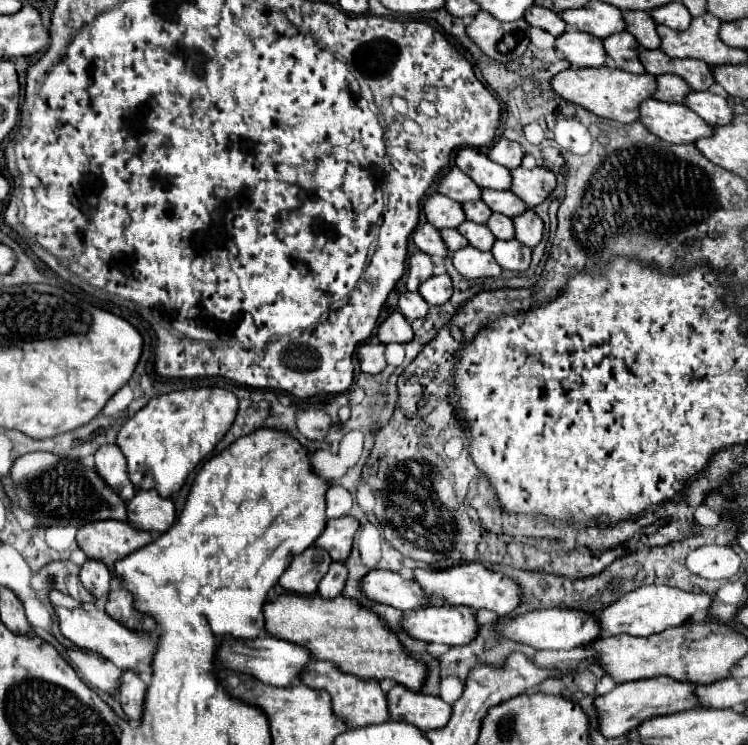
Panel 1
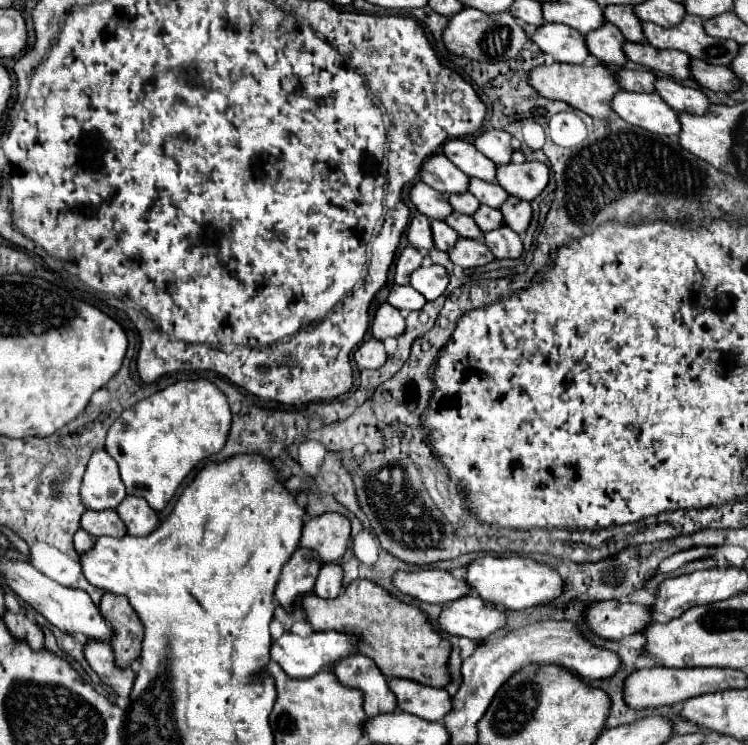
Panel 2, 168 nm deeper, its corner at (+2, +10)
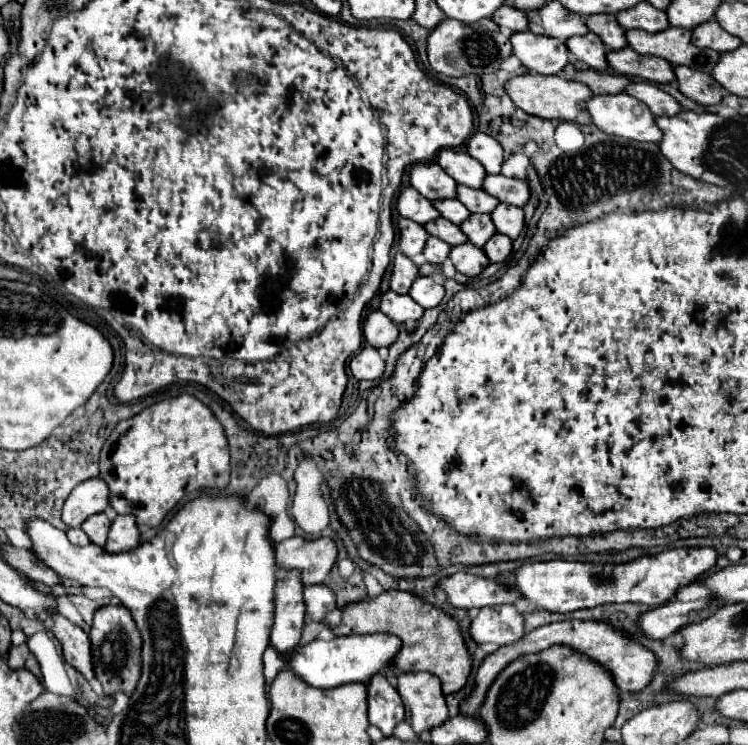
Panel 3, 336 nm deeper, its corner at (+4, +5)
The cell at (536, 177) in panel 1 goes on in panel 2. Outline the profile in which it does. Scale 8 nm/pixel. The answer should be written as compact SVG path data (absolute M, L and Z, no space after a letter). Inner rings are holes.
M523 162L497 166L497 182L509 196L531 202L537 198L549 182L549 168L543 162Z

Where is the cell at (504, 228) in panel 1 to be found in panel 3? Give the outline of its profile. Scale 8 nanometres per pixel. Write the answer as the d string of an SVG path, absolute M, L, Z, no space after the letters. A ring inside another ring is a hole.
M471 215L461 223L461 231L469 237L469 241L477 247L483 247L489 237L495 233L495 225L489 215Z

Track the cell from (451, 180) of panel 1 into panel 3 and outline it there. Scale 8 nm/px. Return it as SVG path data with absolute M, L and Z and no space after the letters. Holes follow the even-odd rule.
M437 163L415 165L411 169L411 187L415 187L429 201L457 197L457 183Z

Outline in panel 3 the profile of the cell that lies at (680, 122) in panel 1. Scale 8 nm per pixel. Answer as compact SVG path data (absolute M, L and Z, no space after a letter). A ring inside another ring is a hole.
M627 93L597 95L587 101L587 109L593 123L609 135L661 143L663 133L661 129L657 129L655 117L653 113L649 113L649 107L643 101L629 97Z

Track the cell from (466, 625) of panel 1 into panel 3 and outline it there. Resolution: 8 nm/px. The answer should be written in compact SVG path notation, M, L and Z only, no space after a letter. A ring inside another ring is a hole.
M513 605L483 607L469 625L469 637L475 643L495 643L501 647L515 643L523 635L523 617Z

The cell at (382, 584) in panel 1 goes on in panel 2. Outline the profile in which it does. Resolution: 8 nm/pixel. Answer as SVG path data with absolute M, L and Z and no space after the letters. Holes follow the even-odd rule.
M445 570L397 572L393 584L403 594L429 604L447 604L471 594L471 588L465 580L459 580Z

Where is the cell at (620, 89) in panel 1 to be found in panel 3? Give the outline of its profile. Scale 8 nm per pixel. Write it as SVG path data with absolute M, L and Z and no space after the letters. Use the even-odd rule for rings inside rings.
M525 73L519 77L513 77L507 85L505 85L509 97L513 99L513 103L517 107L521 107L523 111L543 117L543 119L559 119L559 121L573 121L577 125L589 125L591 117L589 111L585 109L585 101L589 97L593 97L593 93L589 93L589 87L581 85L579 81L567 81L559 75L537 75L537 73Z

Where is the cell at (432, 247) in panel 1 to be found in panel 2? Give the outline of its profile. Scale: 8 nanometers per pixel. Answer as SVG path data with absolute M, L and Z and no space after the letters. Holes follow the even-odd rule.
M413 214L409 228L407 228L407 240L411 246L415 246L419 250L433 250L431 220L423 214Z

